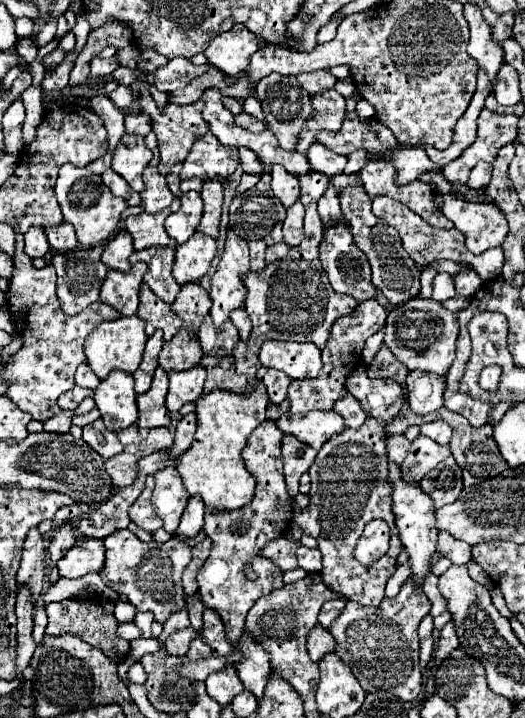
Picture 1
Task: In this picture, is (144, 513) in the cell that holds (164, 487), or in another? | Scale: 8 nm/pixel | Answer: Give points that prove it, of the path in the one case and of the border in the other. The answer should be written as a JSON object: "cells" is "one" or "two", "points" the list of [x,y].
{"cells":"two","points":[[153,489],[151,503],[153,509],[155,509],[156,511],[156,514],[163,520],[164,527]]}

